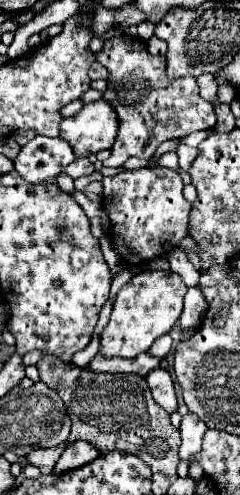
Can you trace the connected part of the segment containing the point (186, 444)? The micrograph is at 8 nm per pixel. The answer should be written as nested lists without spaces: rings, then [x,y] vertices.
[[[189,412],[189,414],[183,416],[179,430],[181,430],[181,438],[183,438],[181,448],[179,448],[179,456],[181,456],[187,464],[193,464],[193,458],[191,458],[191,456],[199,452],[199,448],[201,448],[201,438],[203,438],[203,434],[207,432],[207,426],[205,426],[203,420],[199,420],[197,414]]]

